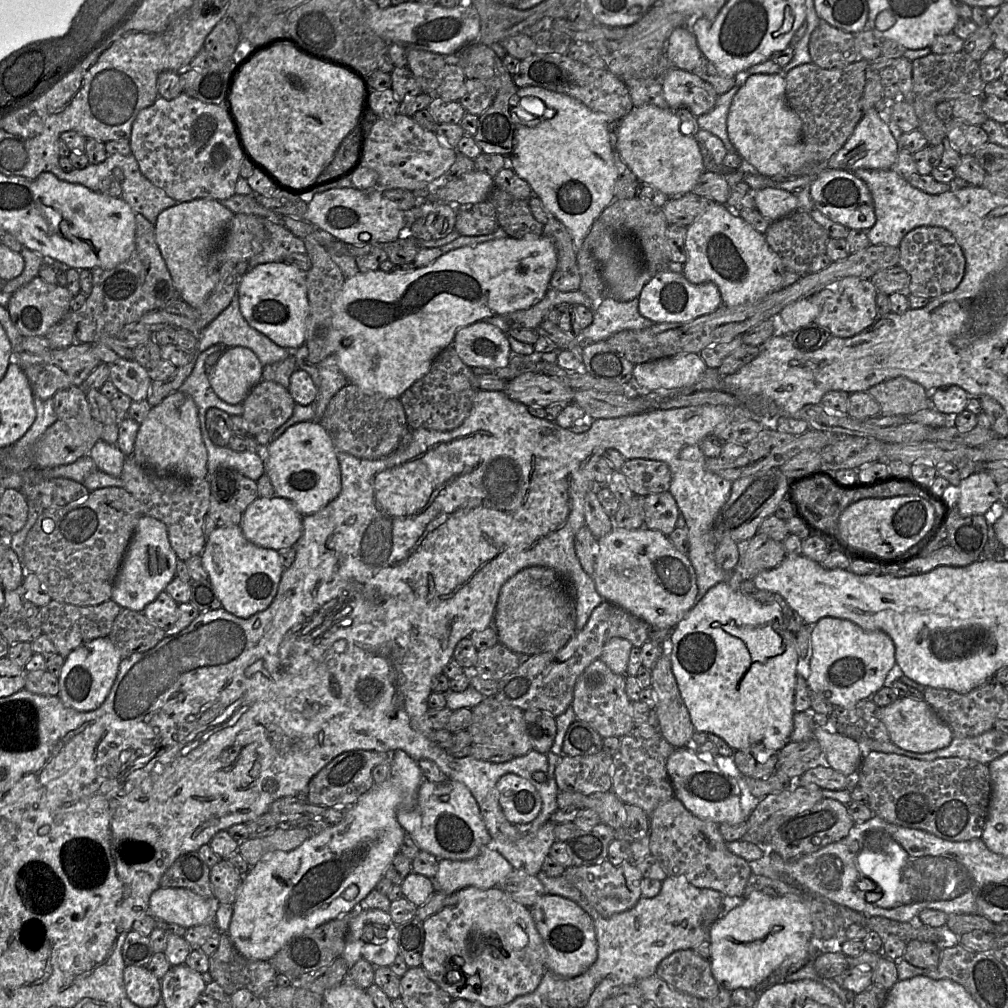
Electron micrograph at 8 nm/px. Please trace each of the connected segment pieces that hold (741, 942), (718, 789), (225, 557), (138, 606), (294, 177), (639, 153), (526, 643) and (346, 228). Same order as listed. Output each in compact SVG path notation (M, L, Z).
M754 890L738 901L723 898L723 916L708 928L711 951L711 971L720 988L733 991L737 988L756 989L782 963L796 963L813 957L813 923L810 910L804 901L793 893L771 896Z
M693 747L675 748L666 763L675 797L692 814L717 825L721 823L736 825L746 822L757 800L749 792L747 777L732 777L713 761L711 754L697 754Z
M239 525L216 527L206 538L200 557L222 607L230 614L246 619L274 601L284 573L279 553L248 541Z
M141 516L116 576L111 600L122 609L143 612L144 608L165 591L176 576L177 556L168 540L166 525L151 516Z
M277 45L242 69L230 100L249 152L283 183L305 188L319 179L341 142L354 130L363 94L364 83L348 71L302 53L295 46Z
M644 105L641 107L633 107L633 109L620 121L620 127L618 131L618 140L617 140L617 150L622 157L623 161L627 164L627 166L632 170L632 172L636 175L638 180L641 183L647 183L670 198L681 197L685 194L691 193L697 184L700 176L705 172L703 156L701 154L699 144L695 136L692 135L684 135L681 130L681 120L675 114L673 109L661 109L655 105Z
M527 567L501 587L492 626L498 642L522 657L556 652L576 629L574 600L557 572L549 567Z
M378 187L366 190L333 188L313 195L308 202L306 221L345 243L353 245L389 244L399 238L400 231L406 226L406 212L385 198Z

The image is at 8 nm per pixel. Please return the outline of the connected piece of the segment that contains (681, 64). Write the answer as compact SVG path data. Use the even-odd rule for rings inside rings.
M683 26L669 35L664 54L673 67L692 72L703 56L694 35Z

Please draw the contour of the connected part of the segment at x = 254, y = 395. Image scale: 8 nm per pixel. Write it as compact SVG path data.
M261 380L241 404L248 435L260 445L268 446L275 431L293 414L296 403L287 388L274 381Z

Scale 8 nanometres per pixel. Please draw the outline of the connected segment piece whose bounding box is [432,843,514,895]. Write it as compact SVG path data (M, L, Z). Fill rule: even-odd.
M490 843L470 860L439 860L437 873L432 881L435 892L451 895L469 886L495 888L513 870L512 865Z

